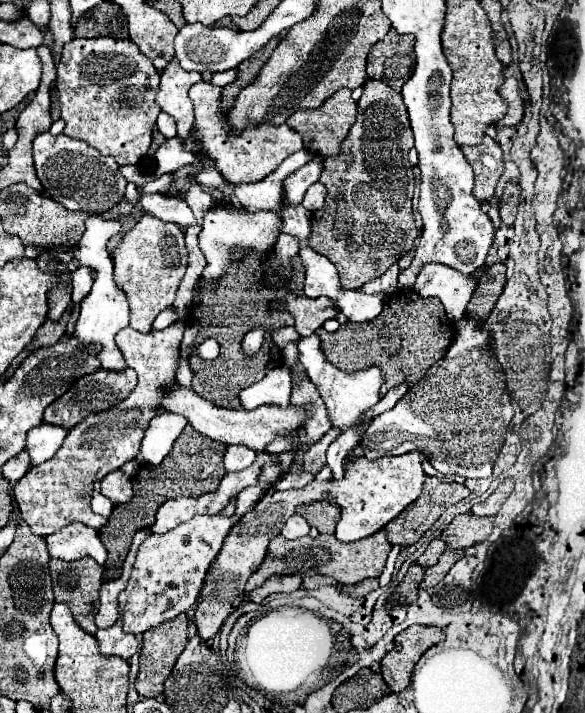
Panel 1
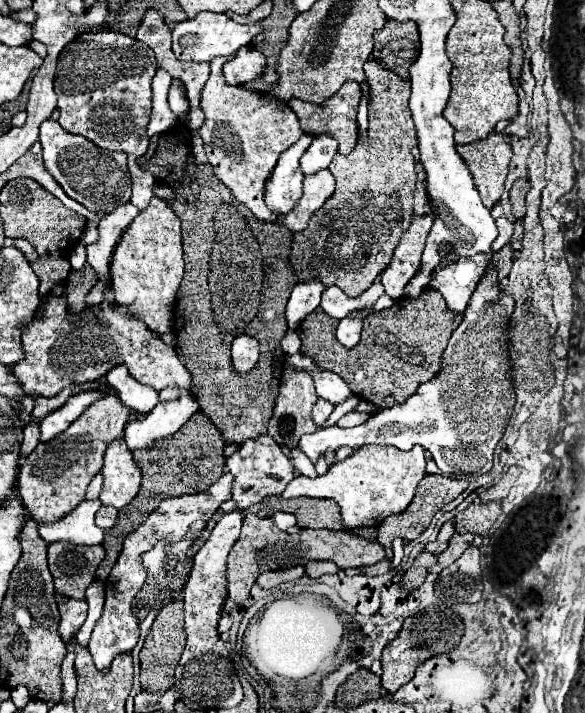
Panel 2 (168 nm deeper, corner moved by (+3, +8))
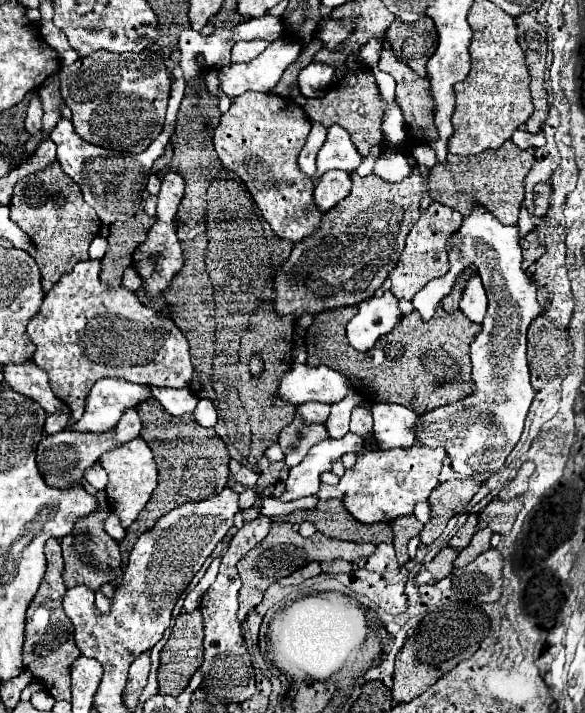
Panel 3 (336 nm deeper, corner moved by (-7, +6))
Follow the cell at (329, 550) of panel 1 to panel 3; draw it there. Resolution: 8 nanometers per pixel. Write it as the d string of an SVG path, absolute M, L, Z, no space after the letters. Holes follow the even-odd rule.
M272 522L272 528L270 528L268 536L238 562L238 574L240 574L240 580L242 580L238 618L244 620L246 614L262 602L262 596L264 596L264 592L270 584L274 584L276 580L280 580L284 576L290 576L292 572L300 570L308 562L314 562L314 560L324 562L324 560L336 560L336 558L354 562L356 558L370 556L374 550L376 550L374 544L356 544L356 542L332 540L332 538L326 538L322 532L316 532L312 538L304 538L296 530L292 530L292 524Z

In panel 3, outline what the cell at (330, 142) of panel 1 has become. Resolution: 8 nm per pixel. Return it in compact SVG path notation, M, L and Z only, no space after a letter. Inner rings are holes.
M370 70L356 74L356 82L342 84L342 86L330 90L330 94L326 94L324 98L308 100L306 114L312 122L320 122L326 128L330 128L332 124L338 124L344 130L348 130L356 150L360 150L362 156L368 156L372 146L380 146L380 148L386 146L386 140L384 140L384 134L382 134L382 114L384 114L382 96L378 92L376 78Z

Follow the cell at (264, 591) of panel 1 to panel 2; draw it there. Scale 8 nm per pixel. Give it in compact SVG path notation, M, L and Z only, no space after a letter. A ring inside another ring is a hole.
M292 566L292 568L286 568L286 570L274 570L274 572L262 572L256 580L256 584L264 590L268 588L274 588L282 582L292 582L292 580L298 580L300 576L304 574L304 566Z

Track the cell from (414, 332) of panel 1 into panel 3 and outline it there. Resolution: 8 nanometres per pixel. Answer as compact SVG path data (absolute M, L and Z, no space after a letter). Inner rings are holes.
M354 306L332 310L332 312L320 312L314 316L314 322L306 330L306 348L308 348L308 364L310 366L330 366L332 370L338 370L340 374L346 374L352 382L352 390L360 394L364 400L370 400L374 404L400 404L416 414L426 414L438 406L446 406L450 402L458 402L474 392L474 382L472 382L472 366L470 366L470 342L480 334L482 326L470 322L460 310L454 314L446 314L442 306L436 308L436 314L432 320L424 322L420 312L414 310L410 316L404 316L402 322L392 330L390 334L382 336L372 350L358 352L348 344L346 332L342 330L346 322L356 314Z

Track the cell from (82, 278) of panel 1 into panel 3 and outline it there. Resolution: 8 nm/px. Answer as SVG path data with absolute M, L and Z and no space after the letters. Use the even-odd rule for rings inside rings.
M96 236L96 238L92 240L92 244L90 244L90 258L94 258L94 260L102 260L106 248L108 248L106 238L104 238L104 236Z

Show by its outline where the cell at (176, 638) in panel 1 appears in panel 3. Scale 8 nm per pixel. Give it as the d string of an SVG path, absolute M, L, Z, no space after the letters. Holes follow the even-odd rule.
M194 610L192 614L180 614L176 618L176 624L172 628L172 634L160 654L160 670L158 670L158 684L160 684L160 692L162 694L170 694L170 696L178 696L180 690L186 690L192 674L200 668L202 664L202 654L204 654L204 630L202 630L202 614L200 610Z

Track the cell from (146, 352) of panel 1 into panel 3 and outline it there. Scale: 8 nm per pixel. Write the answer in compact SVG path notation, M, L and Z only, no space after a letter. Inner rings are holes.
M126 410L122 420L116 424L114 430L110 432L102 432L102 434L94 434L94 432L74 432L74 430L62 430L58 434L50 434L50 438L42 438L36 450L36 460L38 460L38 468L44 476L44 480L50 486L56 488L64 488L68 484L82 483L84 470L90 468L104 452L126 444L128 440L134 440L140 434L140 416L136 414L136 410Z

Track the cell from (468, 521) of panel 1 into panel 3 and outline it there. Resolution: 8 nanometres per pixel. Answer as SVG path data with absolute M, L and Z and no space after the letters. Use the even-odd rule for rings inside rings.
M512 498L508 502L502 500L492 500L478 518L478 526L480 528L492 528L498 534L510 534L512 524L518 516L518 512L522 510L522 500L520 498Z

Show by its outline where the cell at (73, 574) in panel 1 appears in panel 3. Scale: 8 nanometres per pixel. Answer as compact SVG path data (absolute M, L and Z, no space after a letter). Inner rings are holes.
M98 506L98 512L80 518L74 524L74 530L62 538L62 554L64 554L64 584L68 588L84 584L92 590L98 590L102 584L116 580L122 574L122 558L120 548L114 538L110 538L104 530L106 514L110 514L110 508Z

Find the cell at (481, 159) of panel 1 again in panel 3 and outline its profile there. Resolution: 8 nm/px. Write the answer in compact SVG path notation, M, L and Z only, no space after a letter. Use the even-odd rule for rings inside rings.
M508 140L506 144L502 144L496 150L486 150L480 152L476 156L446 156L446 162L436 162L430 168L428 174L428 194L432 200L442 202L454 210L458 210L462 216L470 214L472 206L482 206L484 210L490 210L490 214L494 214L502 224L510 224L510 226L518 226L518 214L522 208L522 200L524 200L524 178L528 176L530 168L534 166L534 154L530 150L520 150L512 140Z

